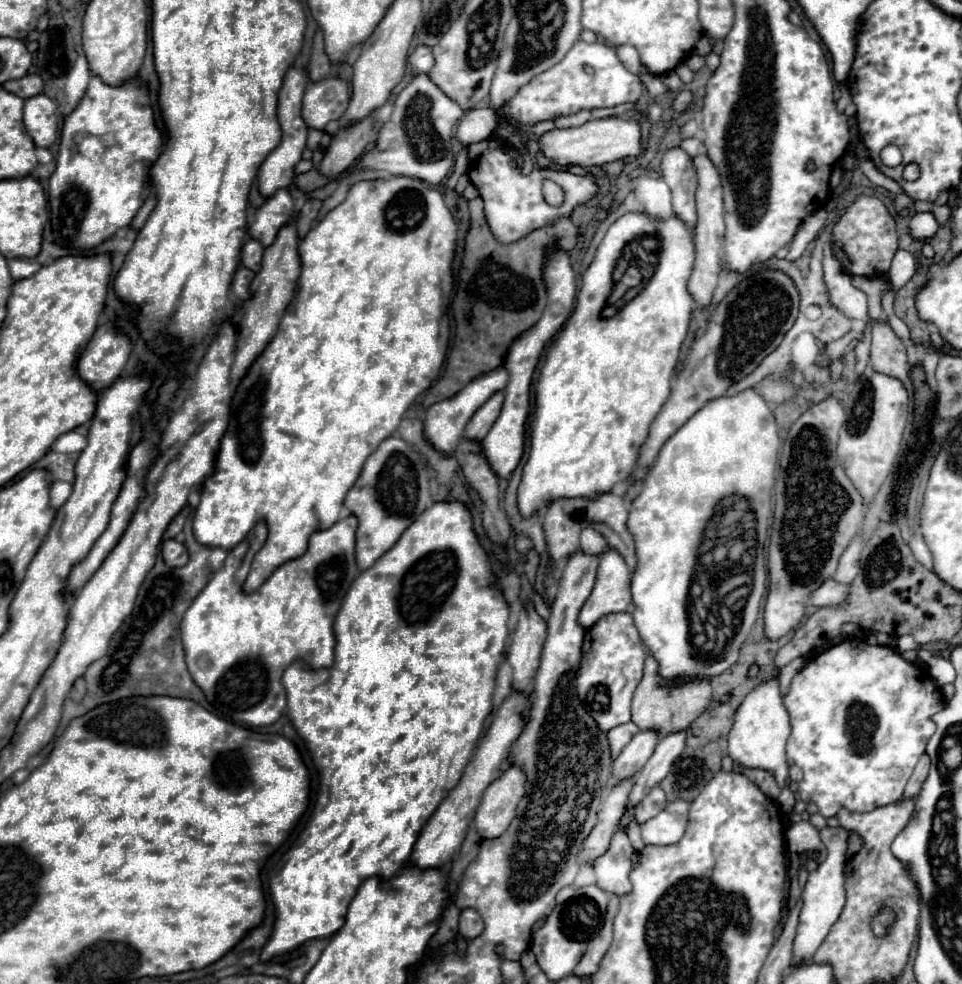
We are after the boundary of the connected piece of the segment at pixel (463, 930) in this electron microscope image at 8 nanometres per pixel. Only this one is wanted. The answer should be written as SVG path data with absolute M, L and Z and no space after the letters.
M473 908L461 910L461 916L459 916L459 936L463 936L463 938L475 938L481 932L483 932L483 920L481 920L481 916Z

